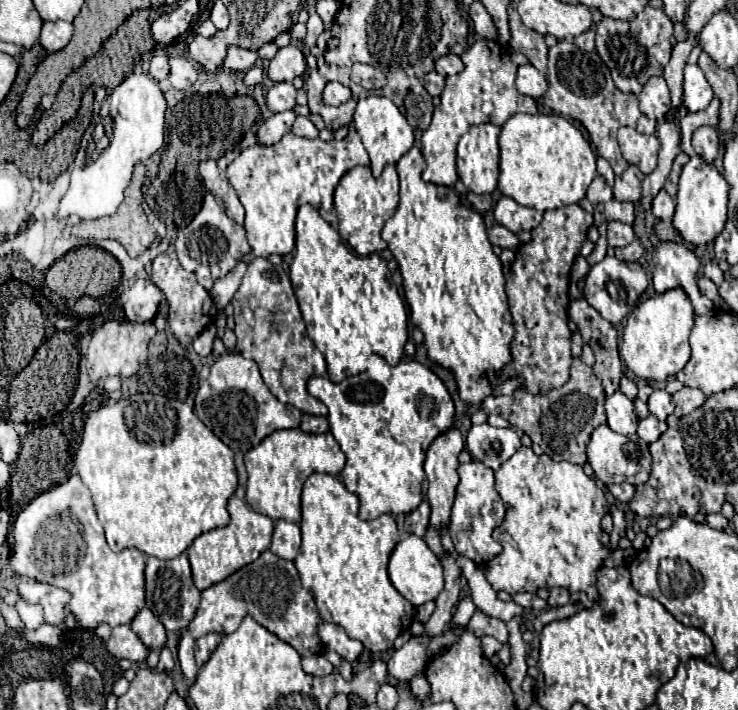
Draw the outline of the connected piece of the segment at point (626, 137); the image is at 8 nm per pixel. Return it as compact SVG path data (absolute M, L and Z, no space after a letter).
M622 127L618 131L618 143L624 159L630 165L636 165L642 173L654 171L660 149L660 141L656 135L644 135L632 127Z

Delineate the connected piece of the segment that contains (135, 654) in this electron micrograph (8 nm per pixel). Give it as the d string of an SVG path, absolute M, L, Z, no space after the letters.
M120 625L112 629L112 637L106 643L108 651L116 659L128 659L132 663L142 663L148 657L148 647L138 639L130 625Z

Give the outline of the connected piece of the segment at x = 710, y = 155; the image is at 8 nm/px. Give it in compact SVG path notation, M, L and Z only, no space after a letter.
M698 127L692 137L692 147L706 163L712 163L718 157L718 131L714 127Z

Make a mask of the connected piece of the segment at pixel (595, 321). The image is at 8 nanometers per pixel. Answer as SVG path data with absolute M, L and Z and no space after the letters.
M586 299L570 301L568 315L578 325L584 343L594 351L594 375L600 379L604 393L612 395L622 379L616 327L608 319L604 319Z

